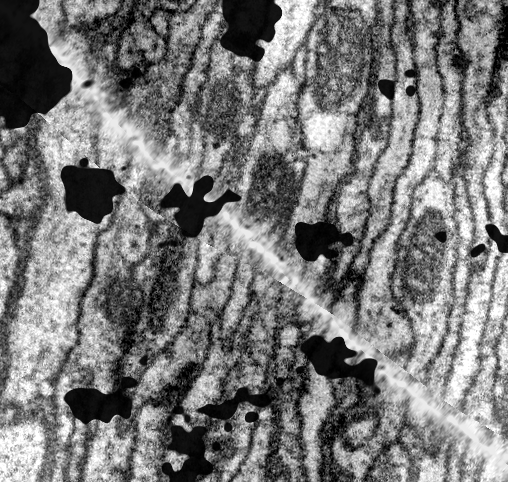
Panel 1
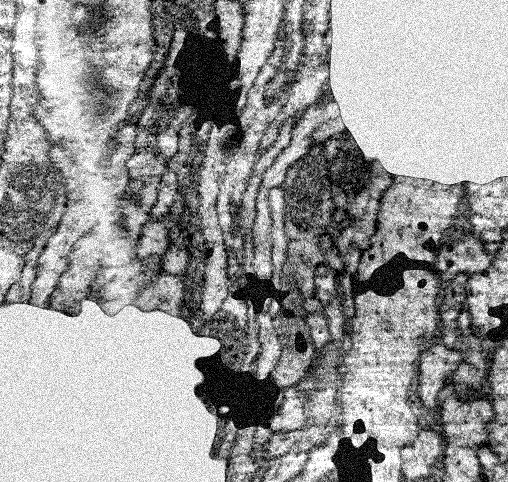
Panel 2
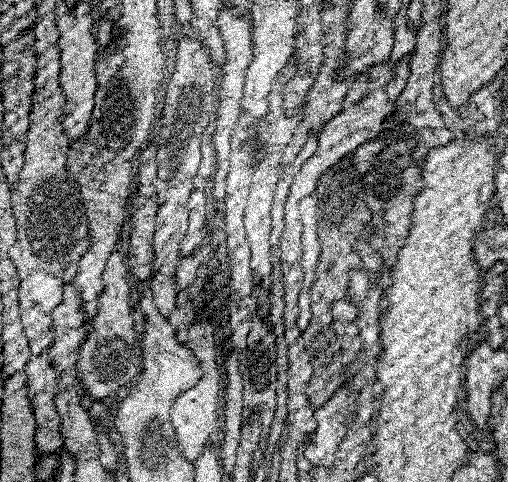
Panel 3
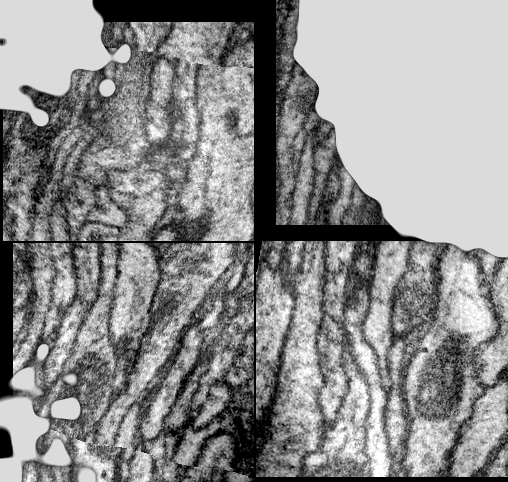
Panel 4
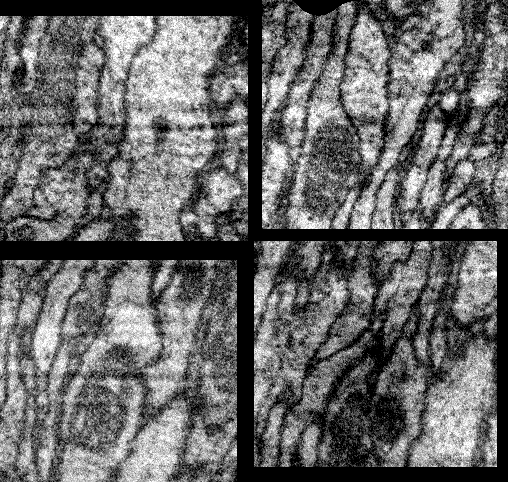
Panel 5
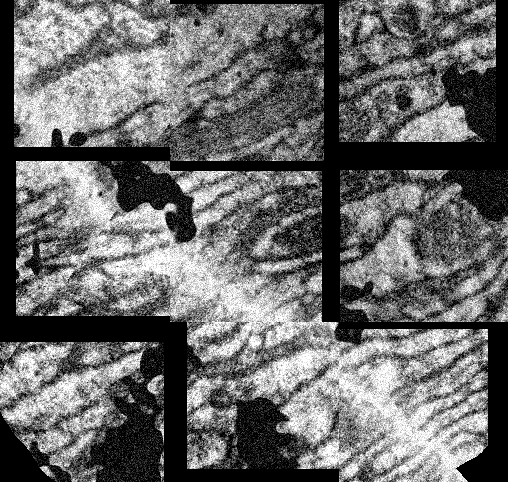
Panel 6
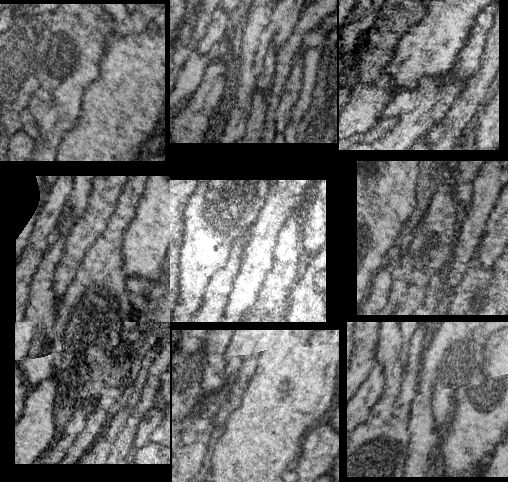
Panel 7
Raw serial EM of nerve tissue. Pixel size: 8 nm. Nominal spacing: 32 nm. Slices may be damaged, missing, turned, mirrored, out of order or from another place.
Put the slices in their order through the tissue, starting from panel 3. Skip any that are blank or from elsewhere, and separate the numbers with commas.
3, 2, 7, 4, 5, 6, 1

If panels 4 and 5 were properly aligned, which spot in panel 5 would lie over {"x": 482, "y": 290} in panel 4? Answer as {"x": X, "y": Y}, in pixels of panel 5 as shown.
{"x": 149, "y": 303}

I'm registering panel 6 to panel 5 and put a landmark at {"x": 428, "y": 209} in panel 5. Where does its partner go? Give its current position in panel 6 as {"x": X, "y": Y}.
{"x": 292, "y": 285}

